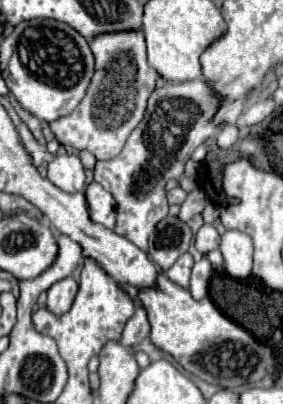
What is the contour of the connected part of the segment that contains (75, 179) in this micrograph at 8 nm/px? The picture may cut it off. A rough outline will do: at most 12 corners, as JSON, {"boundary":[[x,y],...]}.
{"boundary":[[56,155],[48,179],[66,193],[84,189],[84,167],[78,155]]}

